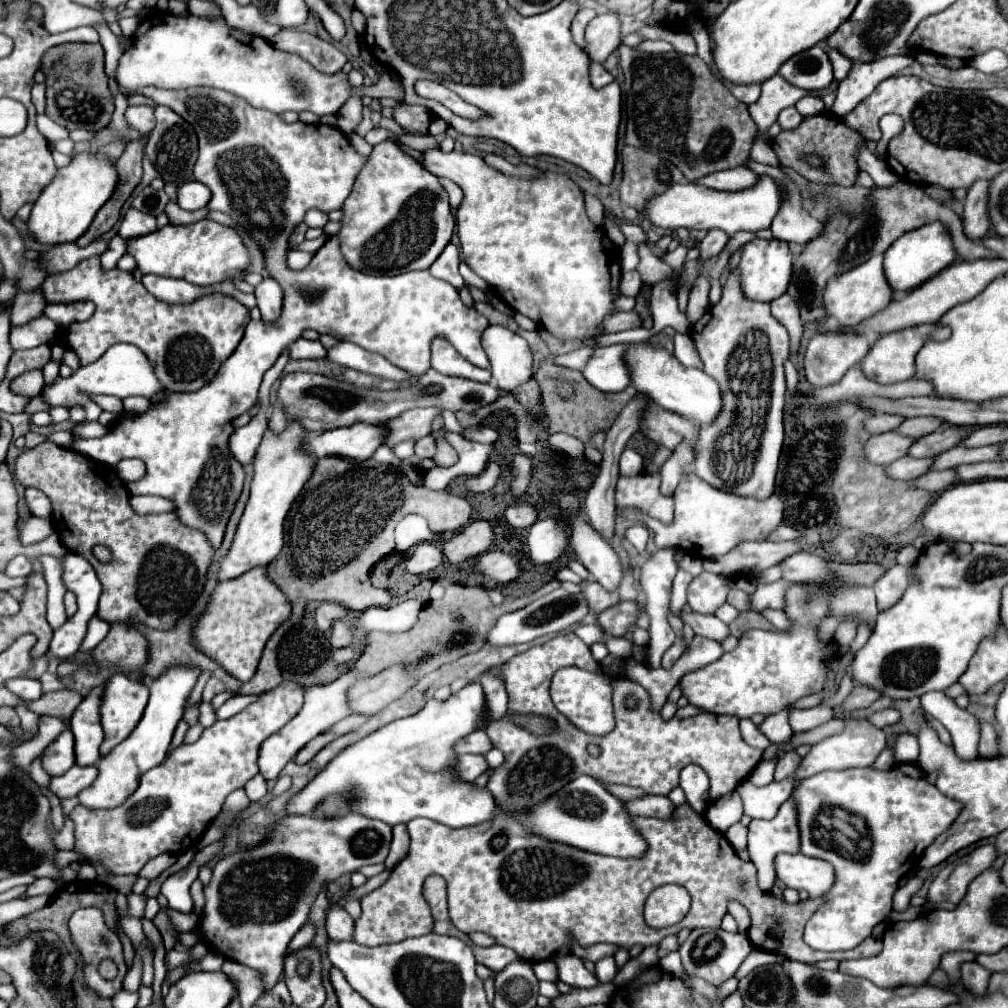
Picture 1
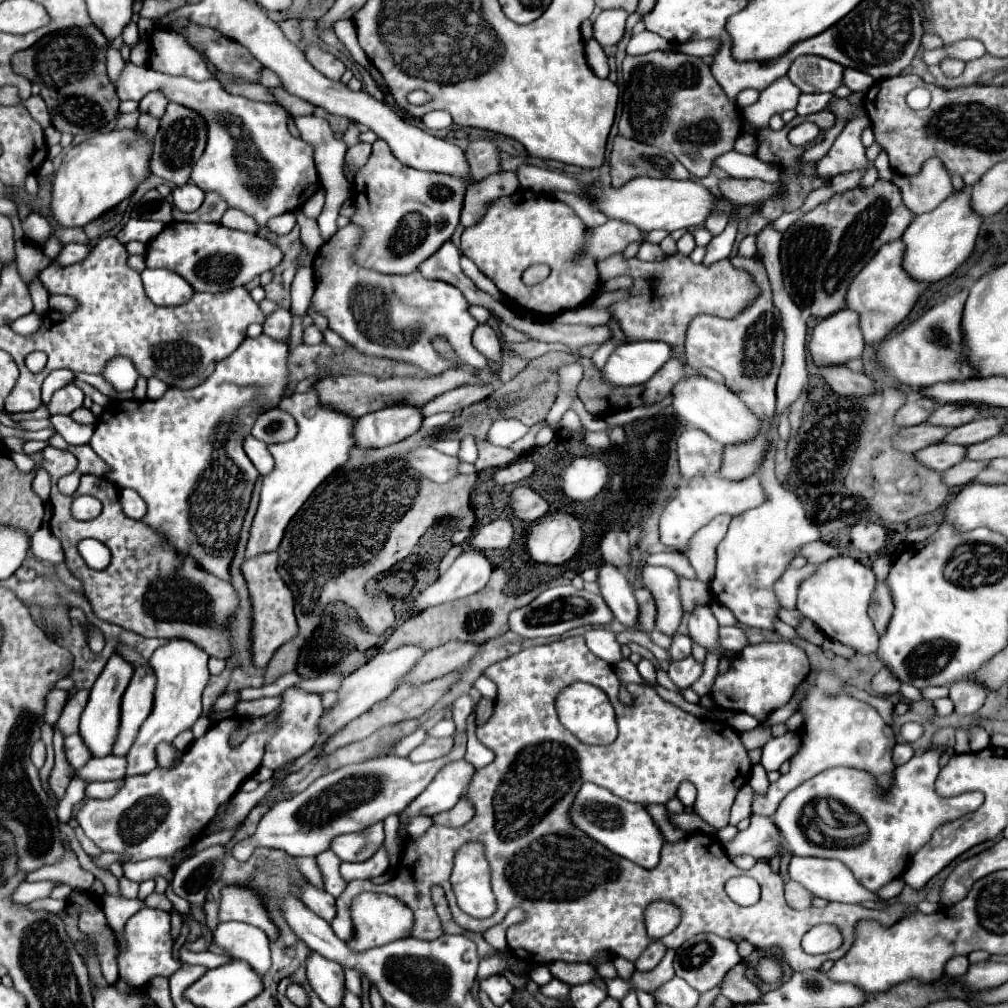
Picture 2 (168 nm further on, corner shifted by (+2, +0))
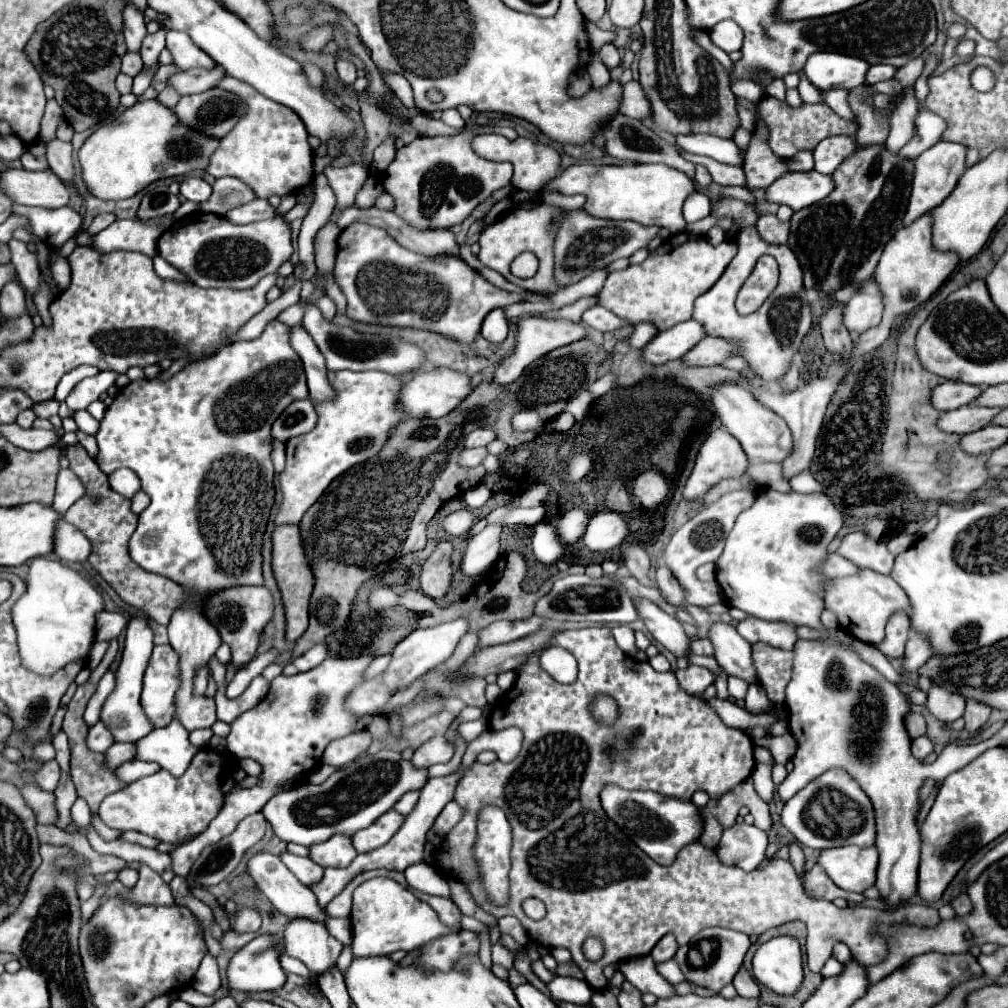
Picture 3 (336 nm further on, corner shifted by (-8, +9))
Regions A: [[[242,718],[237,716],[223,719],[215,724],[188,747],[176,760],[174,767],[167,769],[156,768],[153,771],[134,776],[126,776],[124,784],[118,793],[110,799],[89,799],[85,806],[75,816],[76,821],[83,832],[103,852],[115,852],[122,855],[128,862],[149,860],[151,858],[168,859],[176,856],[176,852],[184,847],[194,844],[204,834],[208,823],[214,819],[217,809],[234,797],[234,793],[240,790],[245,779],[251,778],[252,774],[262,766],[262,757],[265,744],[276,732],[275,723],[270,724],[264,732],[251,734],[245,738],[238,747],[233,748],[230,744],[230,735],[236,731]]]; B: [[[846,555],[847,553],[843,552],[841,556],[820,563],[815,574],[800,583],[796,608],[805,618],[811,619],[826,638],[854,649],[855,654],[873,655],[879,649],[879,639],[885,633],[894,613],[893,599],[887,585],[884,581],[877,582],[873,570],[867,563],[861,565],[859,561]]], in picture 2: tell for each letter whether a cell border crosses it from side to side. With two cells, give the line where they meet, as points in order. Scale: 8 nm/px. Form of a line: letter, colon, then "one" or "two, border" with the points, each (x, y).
A: one
B: two, border (878, 582), (872, 592), (867, 613), (879, 638)

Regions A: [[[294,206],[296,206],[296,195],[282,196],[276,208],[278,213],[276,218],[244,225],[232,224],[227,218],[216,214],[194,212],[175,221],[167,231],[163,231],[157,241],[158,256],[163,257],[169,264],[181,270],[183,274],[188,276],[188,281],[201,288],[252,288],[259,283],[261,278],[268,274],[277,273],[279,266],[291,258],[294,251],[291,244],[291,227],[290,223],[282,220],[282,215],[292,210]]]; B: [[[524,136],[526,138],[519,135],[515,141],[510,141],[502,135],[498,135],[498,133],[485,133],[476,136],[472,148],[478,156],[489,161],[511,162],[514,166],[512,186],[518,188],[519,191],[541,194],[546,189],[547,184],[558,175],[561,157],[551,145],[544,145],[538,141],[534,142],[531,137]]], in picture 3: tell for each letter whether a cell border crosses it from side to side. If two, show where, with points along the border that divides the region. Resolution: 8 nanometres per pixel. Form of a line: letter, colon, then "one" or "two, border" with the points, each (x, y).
A: one
B: one

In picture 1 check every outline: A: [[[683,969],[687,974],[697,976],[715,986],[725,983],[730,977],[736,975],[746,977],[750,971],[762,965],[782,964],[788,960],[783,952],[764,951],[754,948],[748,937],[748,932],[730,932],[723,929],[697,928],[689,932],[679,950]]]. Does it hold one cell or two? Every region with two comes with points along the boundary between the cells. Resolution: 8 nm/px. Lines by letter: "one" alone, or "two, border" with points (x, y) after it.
A: two, border (753, 947), (738, 967), (735, 972), (736, 974)

